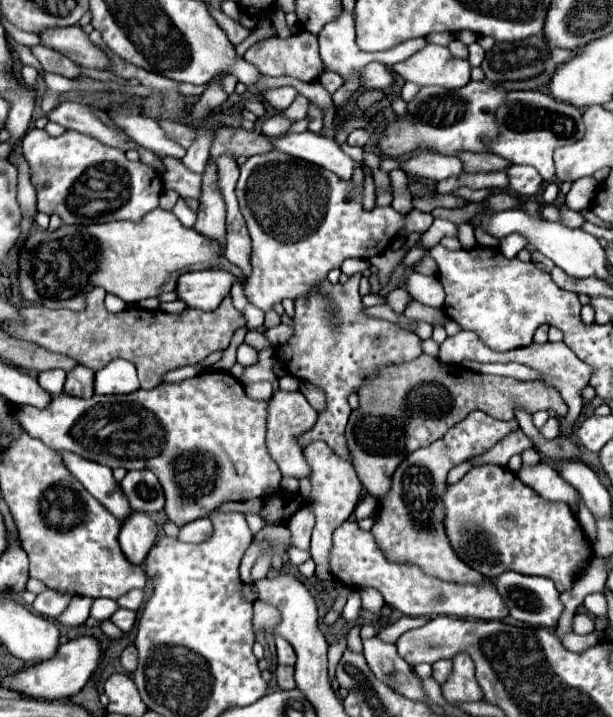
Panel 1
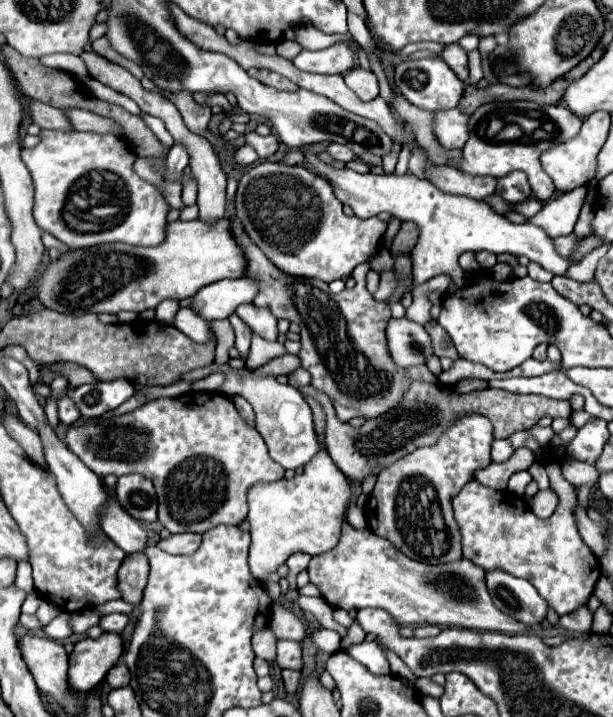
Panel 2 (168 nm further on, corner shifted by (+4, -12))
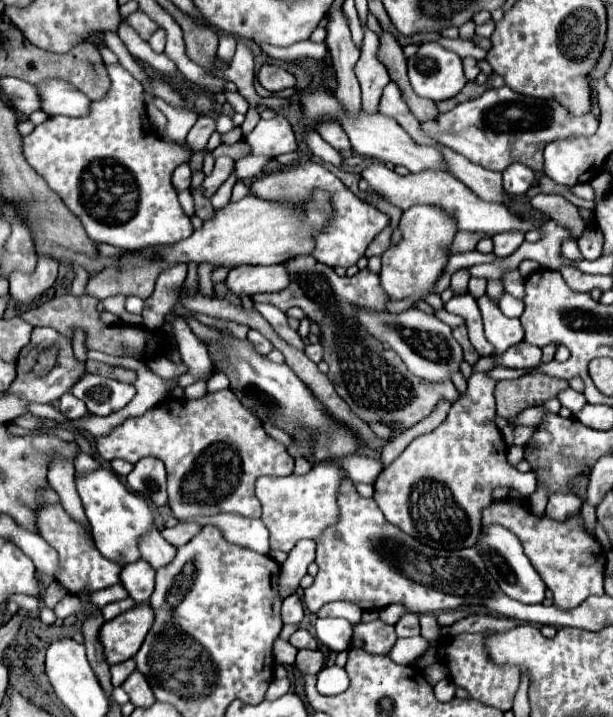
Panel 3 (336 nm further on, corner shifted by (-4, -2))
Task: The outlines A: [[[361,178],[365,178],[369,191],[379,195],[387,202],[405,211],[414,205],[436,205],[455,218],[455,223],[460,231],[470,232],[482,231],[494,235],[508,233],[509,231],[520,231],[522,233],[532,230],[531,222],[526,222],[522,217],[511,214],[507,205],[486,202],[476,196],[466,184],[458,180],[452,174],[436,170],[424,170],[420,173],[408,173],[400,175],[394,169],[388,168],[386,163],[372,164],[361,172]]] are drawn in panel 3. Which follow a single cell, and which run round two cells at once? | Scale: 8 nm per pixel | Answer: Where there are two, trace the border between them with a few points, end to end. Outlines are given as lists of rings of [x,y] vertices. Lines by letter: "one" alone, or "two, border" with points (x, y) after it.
A: one

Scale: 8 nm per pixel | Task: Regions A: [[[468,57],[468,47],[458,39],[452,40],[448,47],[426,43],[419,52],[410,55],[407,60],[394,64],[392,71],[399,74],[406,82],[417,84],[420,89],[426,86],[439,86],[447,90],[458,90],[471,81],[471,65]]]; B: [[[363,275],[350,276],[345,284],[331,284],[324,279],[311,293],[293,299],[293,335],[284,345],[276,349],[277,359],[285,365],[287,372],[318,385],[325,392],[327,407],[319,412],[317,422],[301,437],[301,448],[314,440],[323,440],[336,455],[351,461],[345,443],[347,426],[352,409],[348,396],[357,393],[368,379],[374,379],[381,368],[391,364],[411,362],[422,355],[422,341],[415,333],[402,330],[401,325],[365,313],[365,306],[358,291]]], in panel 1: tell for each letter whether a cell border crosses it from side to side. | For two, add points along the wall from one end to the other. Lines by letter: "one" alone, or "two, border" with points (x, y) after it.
A: two, border (446, 47), (455, 57), (467, 59)
B: one

